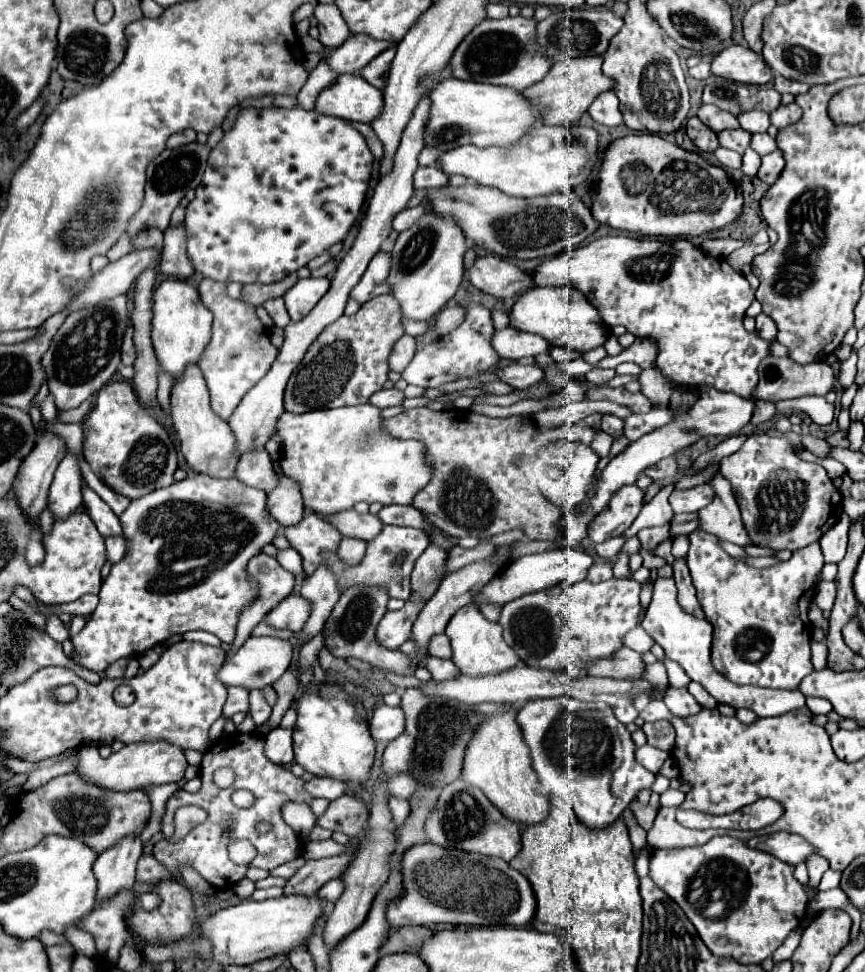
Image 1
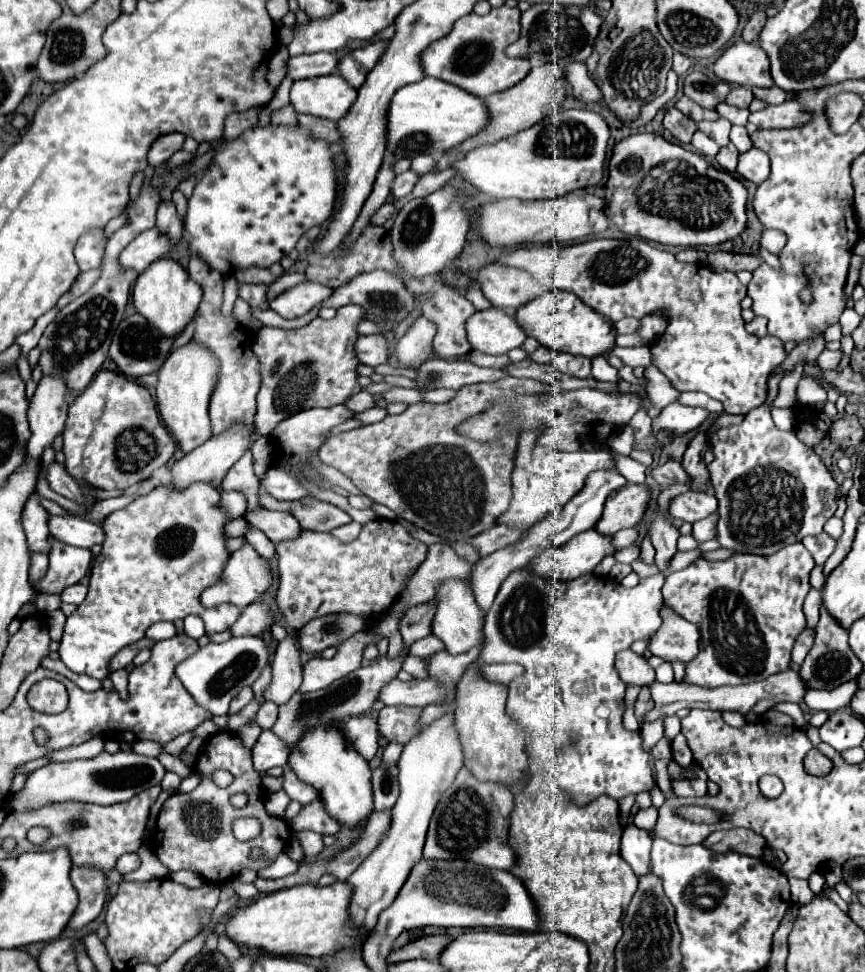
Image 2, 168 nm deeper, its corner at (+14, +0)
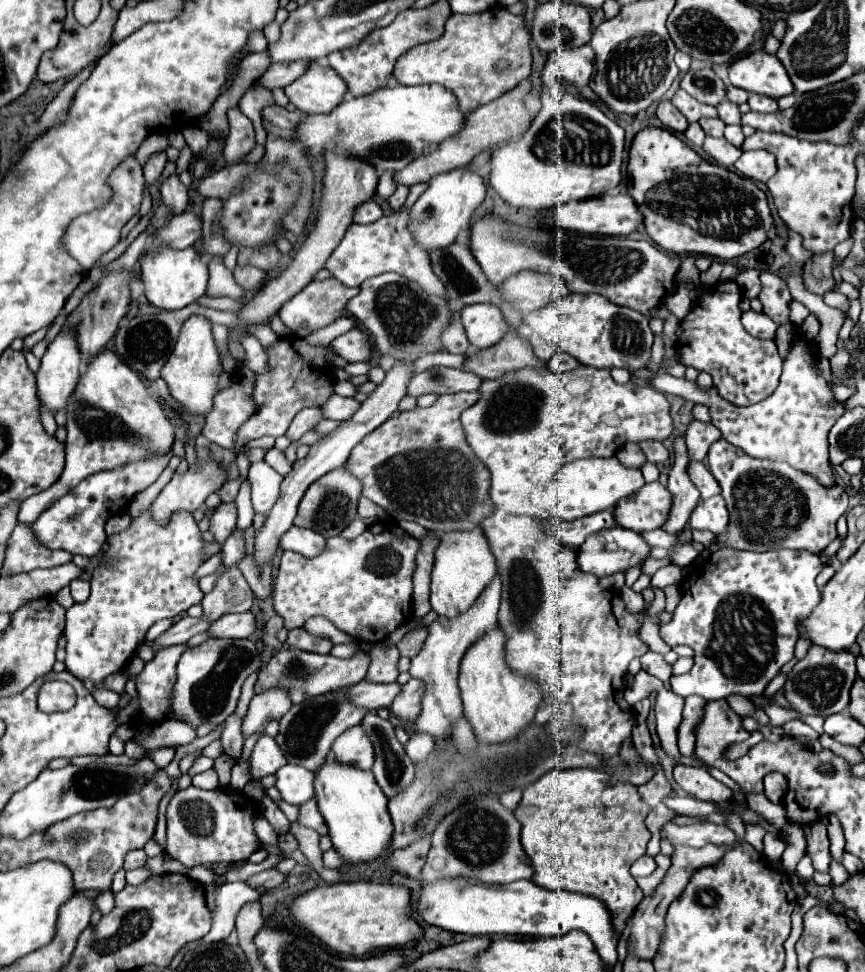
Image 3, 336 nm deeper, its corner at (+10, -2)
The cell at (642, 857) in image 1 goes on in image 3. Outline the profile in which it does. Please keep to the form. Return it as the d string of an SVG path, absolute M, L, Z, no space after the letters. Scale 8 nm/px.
M644 854L642 858L638 858L634 864L632 864L632 876L634 878L642 878L642 876L650 876L652 872L656 870L656 860L648 854Z

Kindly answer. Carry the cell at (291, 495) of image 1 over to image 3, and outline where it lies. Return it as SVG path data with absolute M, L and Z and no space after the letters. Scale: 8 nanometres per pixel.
M292 526L280 538L282 550L292 550L292 552L298 552L298 554L308 556L308 558L318 556L324 550L324 544L326 544L326 540L318 532L310 532L310 530L296 528L296 526Z

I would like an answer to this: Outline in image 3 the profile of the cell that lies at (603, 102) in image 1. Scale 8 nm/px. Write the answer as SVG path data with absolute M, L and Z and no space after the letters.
M590 44L582 46L578 50L556 52L556 62L560 66L560 76L578 90L590 84L592 60L594 60L594 52L592 52Z

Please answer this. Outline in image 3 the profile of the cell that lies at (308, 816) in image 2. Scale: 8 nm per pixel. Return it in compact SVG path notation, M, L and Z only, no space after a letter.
M308 800L306 804L300 806L300 816L298 816L298 824L300 826L306 826L306 828L312 828L316 830L320 836L326 836L328 834L328 826L316 806L316 800Z

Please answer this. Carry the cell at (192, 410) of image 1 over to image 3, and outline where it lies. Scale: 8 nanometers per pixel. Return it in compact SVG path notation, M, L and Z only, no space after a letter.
M190 316L180 332L176 348L162 368L162 378L168 384L172 398L190 416L208 416L212 410L212 400L218 392L218 380L222 376L220 354L216 350L210 322L204 316Z

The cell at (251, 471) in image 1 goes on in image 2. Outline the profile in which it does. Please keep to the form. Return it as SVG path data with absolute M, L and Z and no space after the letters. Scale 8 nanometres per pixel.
M222 490L220 494L220 508L226 510L226 516L230 520L236 520L236 518L242 518L246 514L246 500L240 492L226 492Z

